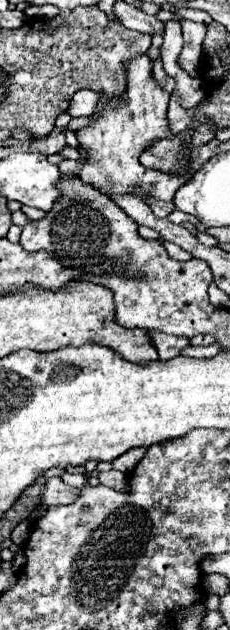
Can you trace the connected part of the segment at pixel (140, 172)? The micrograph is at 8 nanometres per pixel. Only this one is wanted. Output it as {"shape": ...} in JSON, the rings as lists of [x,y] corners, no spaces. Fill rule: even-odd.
{"shape":[[[139,54],[123,62],[127,76],[127,90],[119,98],[113,98],[109,106],[101,108],[91,116],[89,124],[77,130],[77,140],[91,154],[91,160],[85,162],[81,172],[81,180],[101,190],[103,194],[123,194],[131,192],[143,198],[143,194],[151,194],[159,200],[173,200],[179,186],[185,184],[183,176],[163,174],[159,170],[147,170],[139,164],[139,154],[145,146],[155,138],[167,138],[167,104],[169,92],[165,92],[153,72],[151,72],[149,54]]]}

